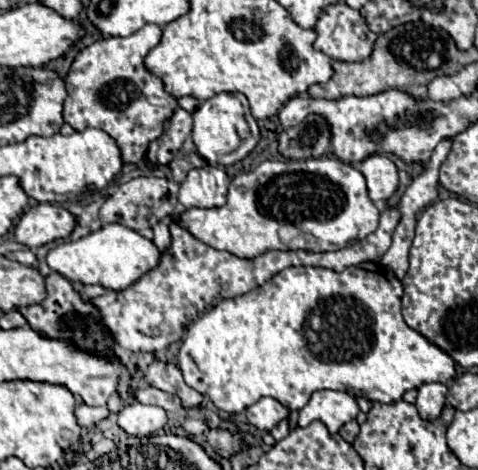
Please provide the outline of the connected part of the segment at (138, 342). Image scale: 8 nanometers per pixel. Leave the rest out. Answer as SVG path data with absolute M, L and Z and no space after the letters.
M384 209L380 213L380 225L378 229L368 235L362 241L356 241L354 245L340 249L340 251L330 251L330 253L306 253L306 251L268 251L260 257L254 259L240 259L228 251L216 251L212 247L208 247L206 243L198 241L188 229L182 229L182 225L178 225L178 221L174 221L176 215L170 217L170 235L174 239L174 247L170 245L164 253L160 263L146 273L144 277L140 277L134 285L130 285L128 289L122 291L108 291L102 297L92 299L92 305L98 305L98 315L102 317L102 325L106 325L106 329L110 331L110 335L114 337L114 343L118 347L124 347L132 352L155 352L168 347L172 341L178 341L182 335L182 329L188 321L194 321L206 307L210 307L214 301L218 299L232 299L238 295L244 295L248 291L252 291L256 285L264 285L268 279L272 279L276 273L280 273L282 269L290 267L290 265L312 265L312 267L326 267L332 271L342 271L344 267L350 265L360 265L364 261L378 261L390 247L390 237L392 231L400 219L398 209Z

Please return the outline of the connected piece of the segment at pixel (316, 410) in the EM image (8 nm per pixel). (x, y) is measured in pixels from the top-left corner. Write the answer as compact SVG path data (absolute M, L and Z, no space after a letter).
M322 389L322 391L316 391L310 397L308 405L300 411L298 425L306 427L312 421L322 421L328 427L328 431L334 435L344 423L356 419L358 411L360 407L356 405L356 399L350 397L348 393Z

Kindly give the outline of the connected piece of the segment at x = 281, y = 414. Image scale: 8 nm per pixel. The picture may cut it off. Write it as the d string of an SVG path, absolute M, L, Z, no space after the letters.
M262 397L258 403L250 405L246 409L246 419L250 425L254 425L260 431L270 431L274 429L280 421L288 417L288 409L282 407L276 399L272 397Z

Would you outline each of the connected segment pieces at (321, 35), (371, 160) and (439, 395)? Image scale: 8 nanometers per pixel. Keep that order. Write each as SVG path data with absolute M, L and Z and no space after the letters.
M344 1L328 5L322 11L314 29L318 33L318 39L316 39L314 47L320 49L322 53L326 53L328 57L336 59L336 61L364 61L374 51L376 35L370 31L366 21L362 21L362 13L348 7Z
M372 155L360 163L360 173L368 181L368 193L374 203L386 203L398 189L398 169L386 155Z
M424 383L418 389L418 399L416 399L420 417L422 419L440 417L442 407L446 405L446 393L448 393L448 387L444 383Z

